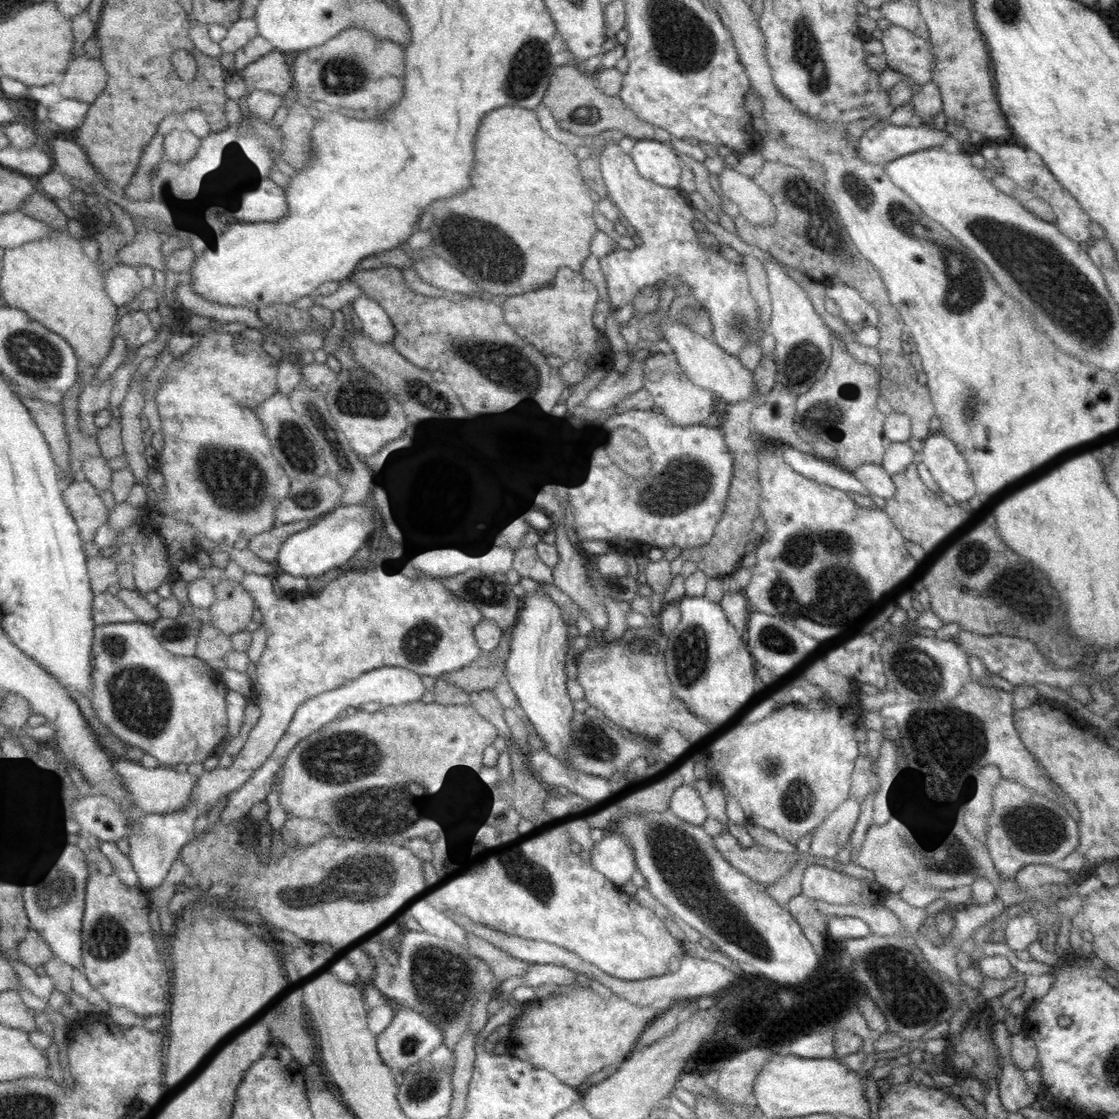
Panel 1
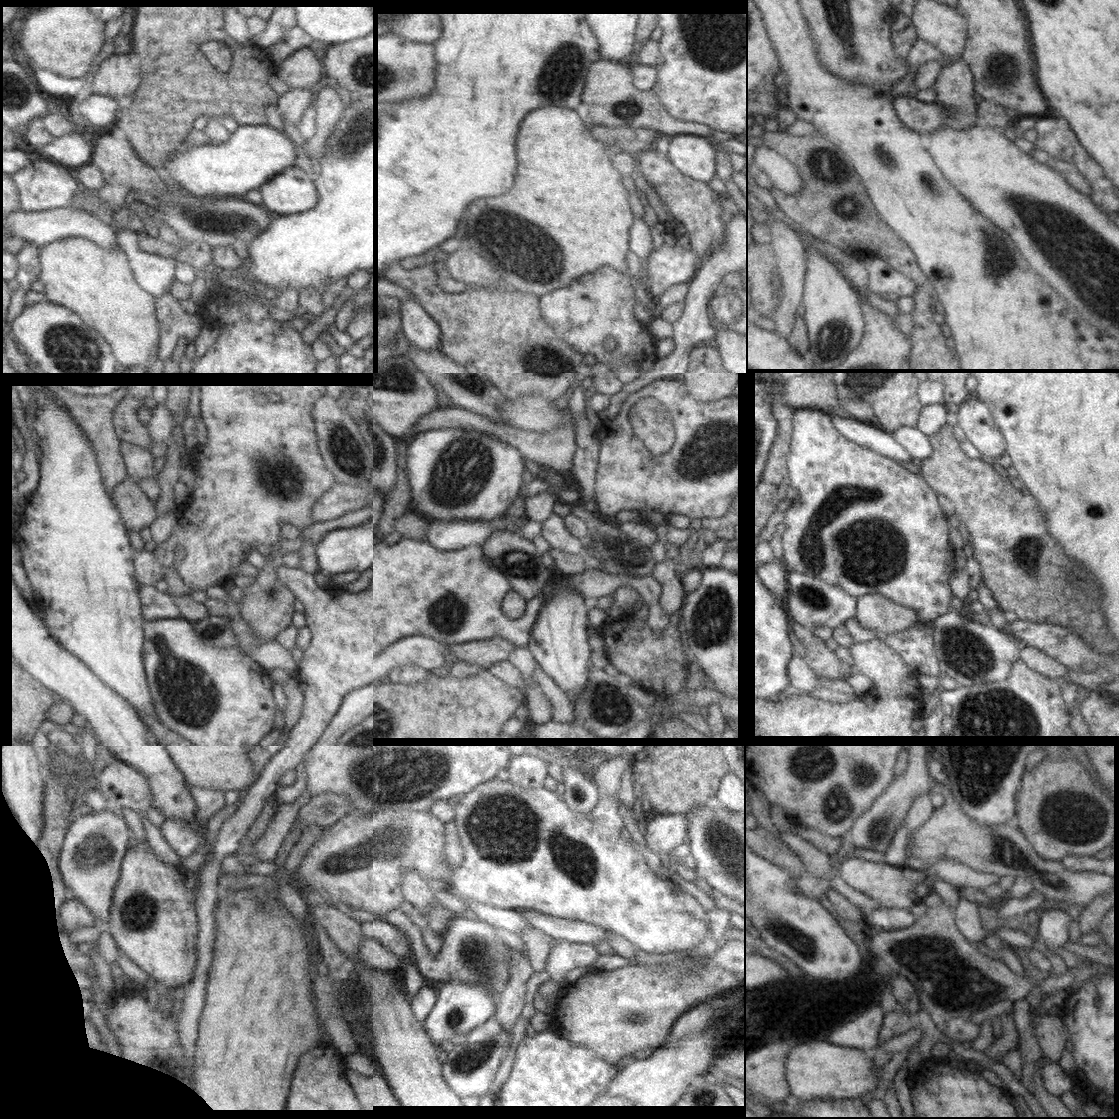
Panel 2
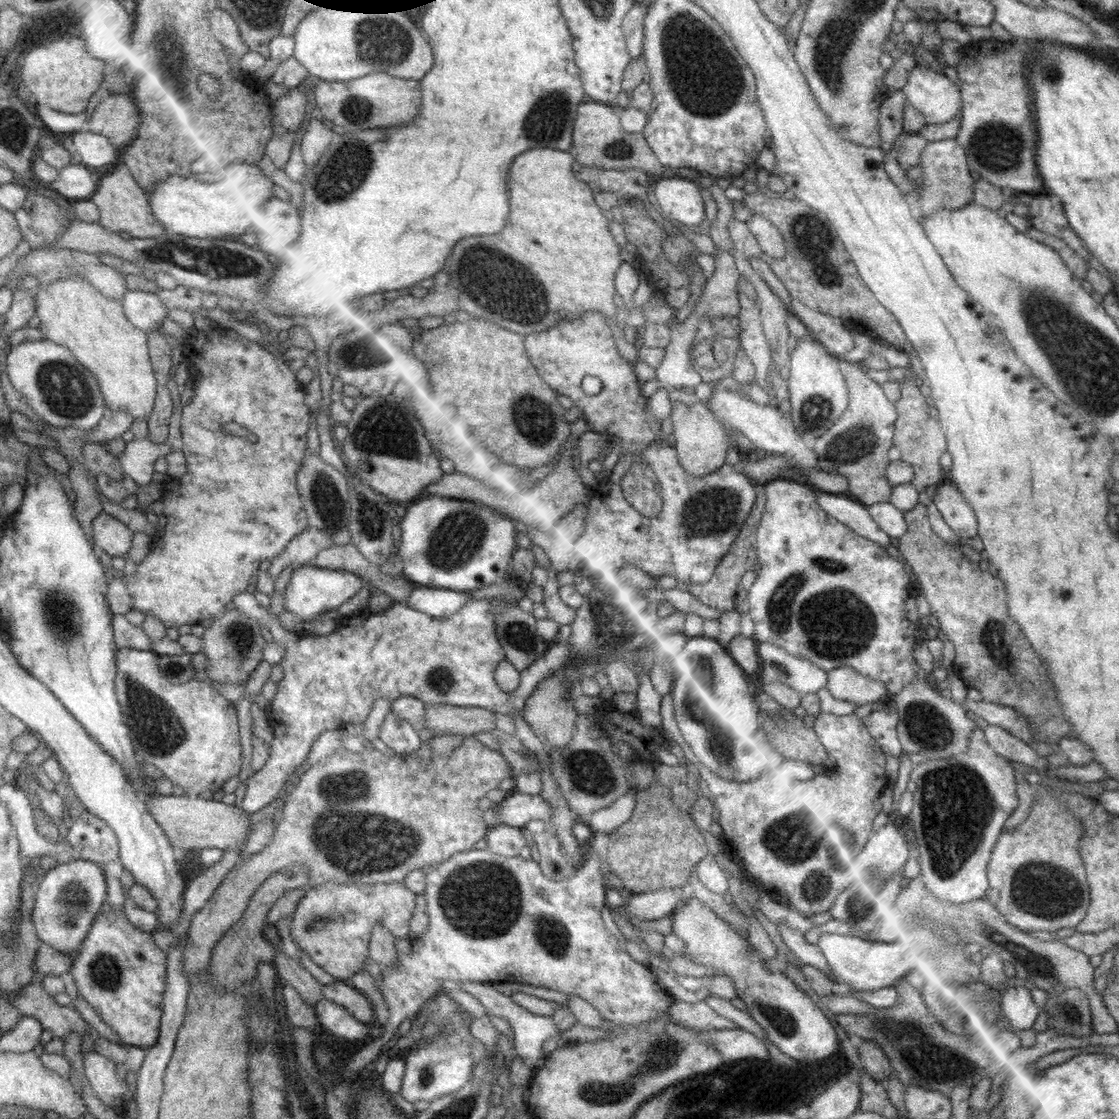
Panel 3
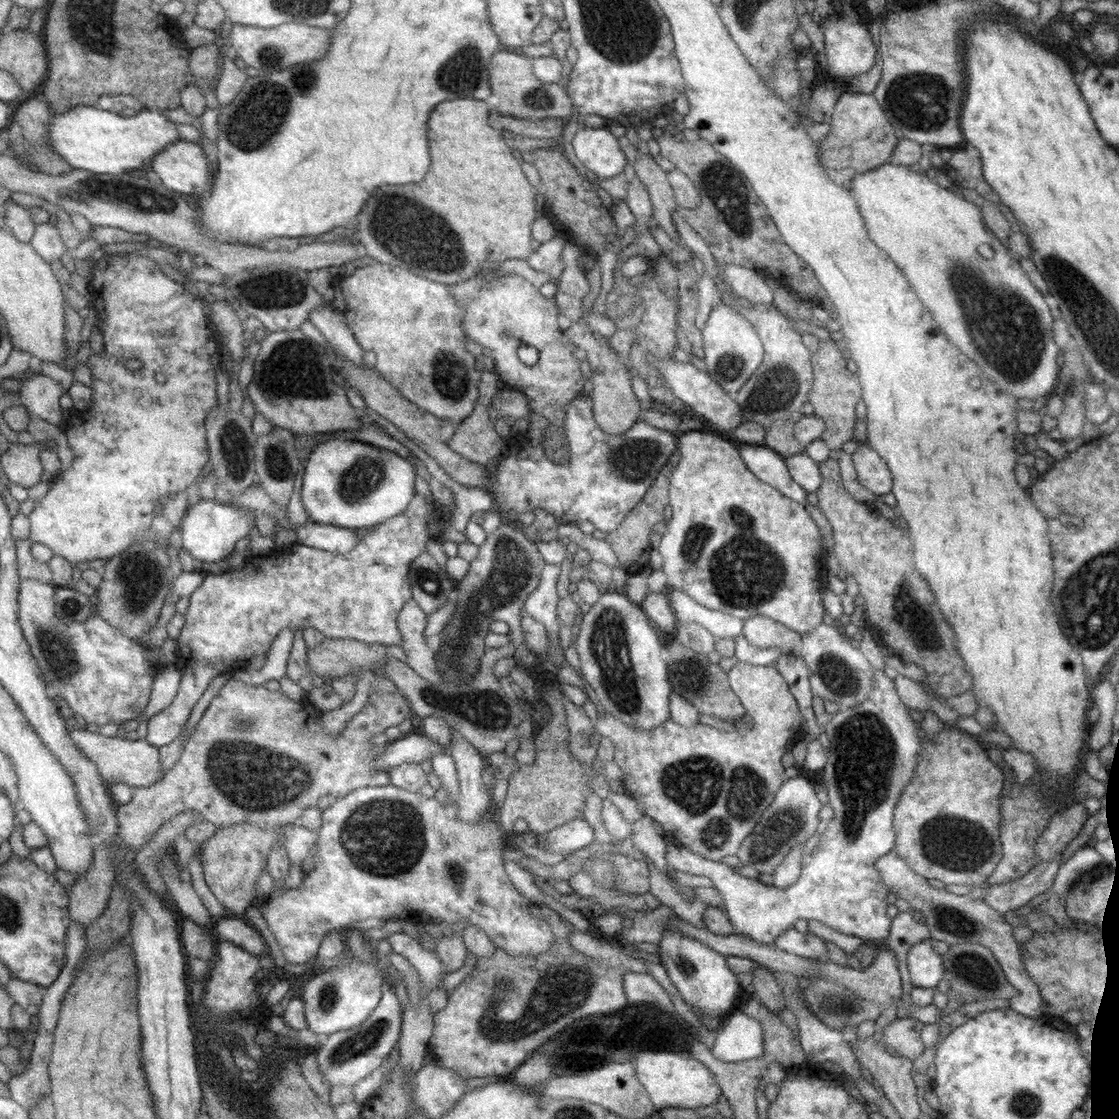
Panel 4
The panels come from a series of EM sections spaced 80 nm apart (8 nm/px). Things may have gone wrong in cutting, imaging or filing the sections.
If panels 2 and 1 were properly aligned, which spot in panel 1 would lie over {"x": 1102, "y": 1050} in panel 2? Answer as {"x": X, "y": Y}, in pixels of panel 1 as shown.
{"x": 1065, "y": 1064}

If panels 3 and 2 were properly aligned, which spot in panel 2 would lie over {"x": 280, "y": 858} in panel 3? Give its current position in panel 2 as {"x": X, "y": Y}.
{"x": 307, "y": 797}

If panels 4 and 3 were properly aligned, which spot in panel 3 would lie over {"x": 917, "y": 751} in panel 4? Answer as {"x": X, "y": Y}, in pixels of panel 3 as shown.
{"x": 1007, "y": 798}

